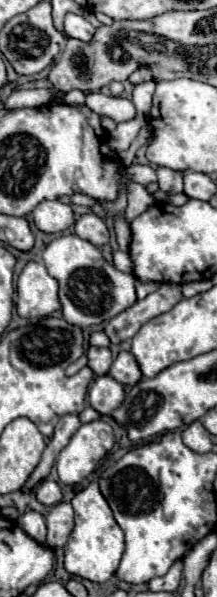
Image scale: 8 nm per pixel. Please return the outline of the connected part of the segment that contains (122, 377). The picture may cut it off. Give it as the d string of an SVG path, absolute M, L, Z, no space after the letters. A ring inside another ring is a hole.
M120 351L110 367L110 375L122 385L136 385L142 379L142 371L136 357L130 351Z

